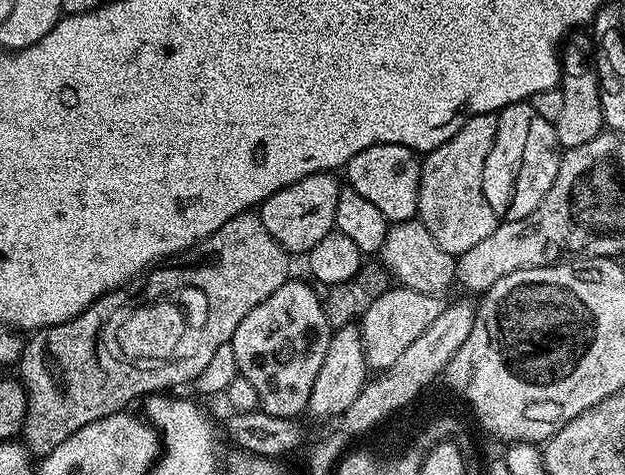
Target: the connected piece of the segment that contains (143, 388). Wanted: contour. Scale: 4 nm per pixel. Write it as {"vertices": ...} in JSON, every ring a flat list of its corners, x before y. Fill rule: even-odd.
{"vertices":[[118,290,101,296,92,308,83,310,75,318,50,328,34,331,30,340,24,341,19,361,19,379,27,390,27,418,21,431,23,443,34,457,44,458,91,422,107,418,116,412,126,411,132,400,165,394,165,384,157,384,161,376,169,380,173,368,161,372,101,372,101,323,108,308,126,307,124,291]]}

